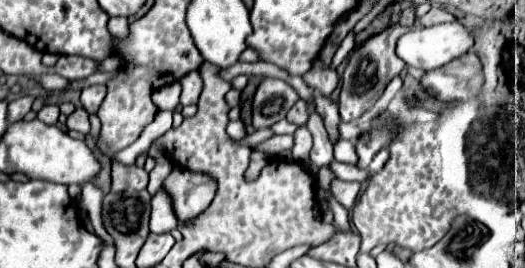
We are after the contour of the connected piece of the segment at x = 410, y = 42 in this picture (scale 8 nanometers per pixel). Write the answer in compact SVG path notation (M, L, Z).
M459 22L407 30L399 38L399 58L407 66L431 70L469 52L473 36Z

